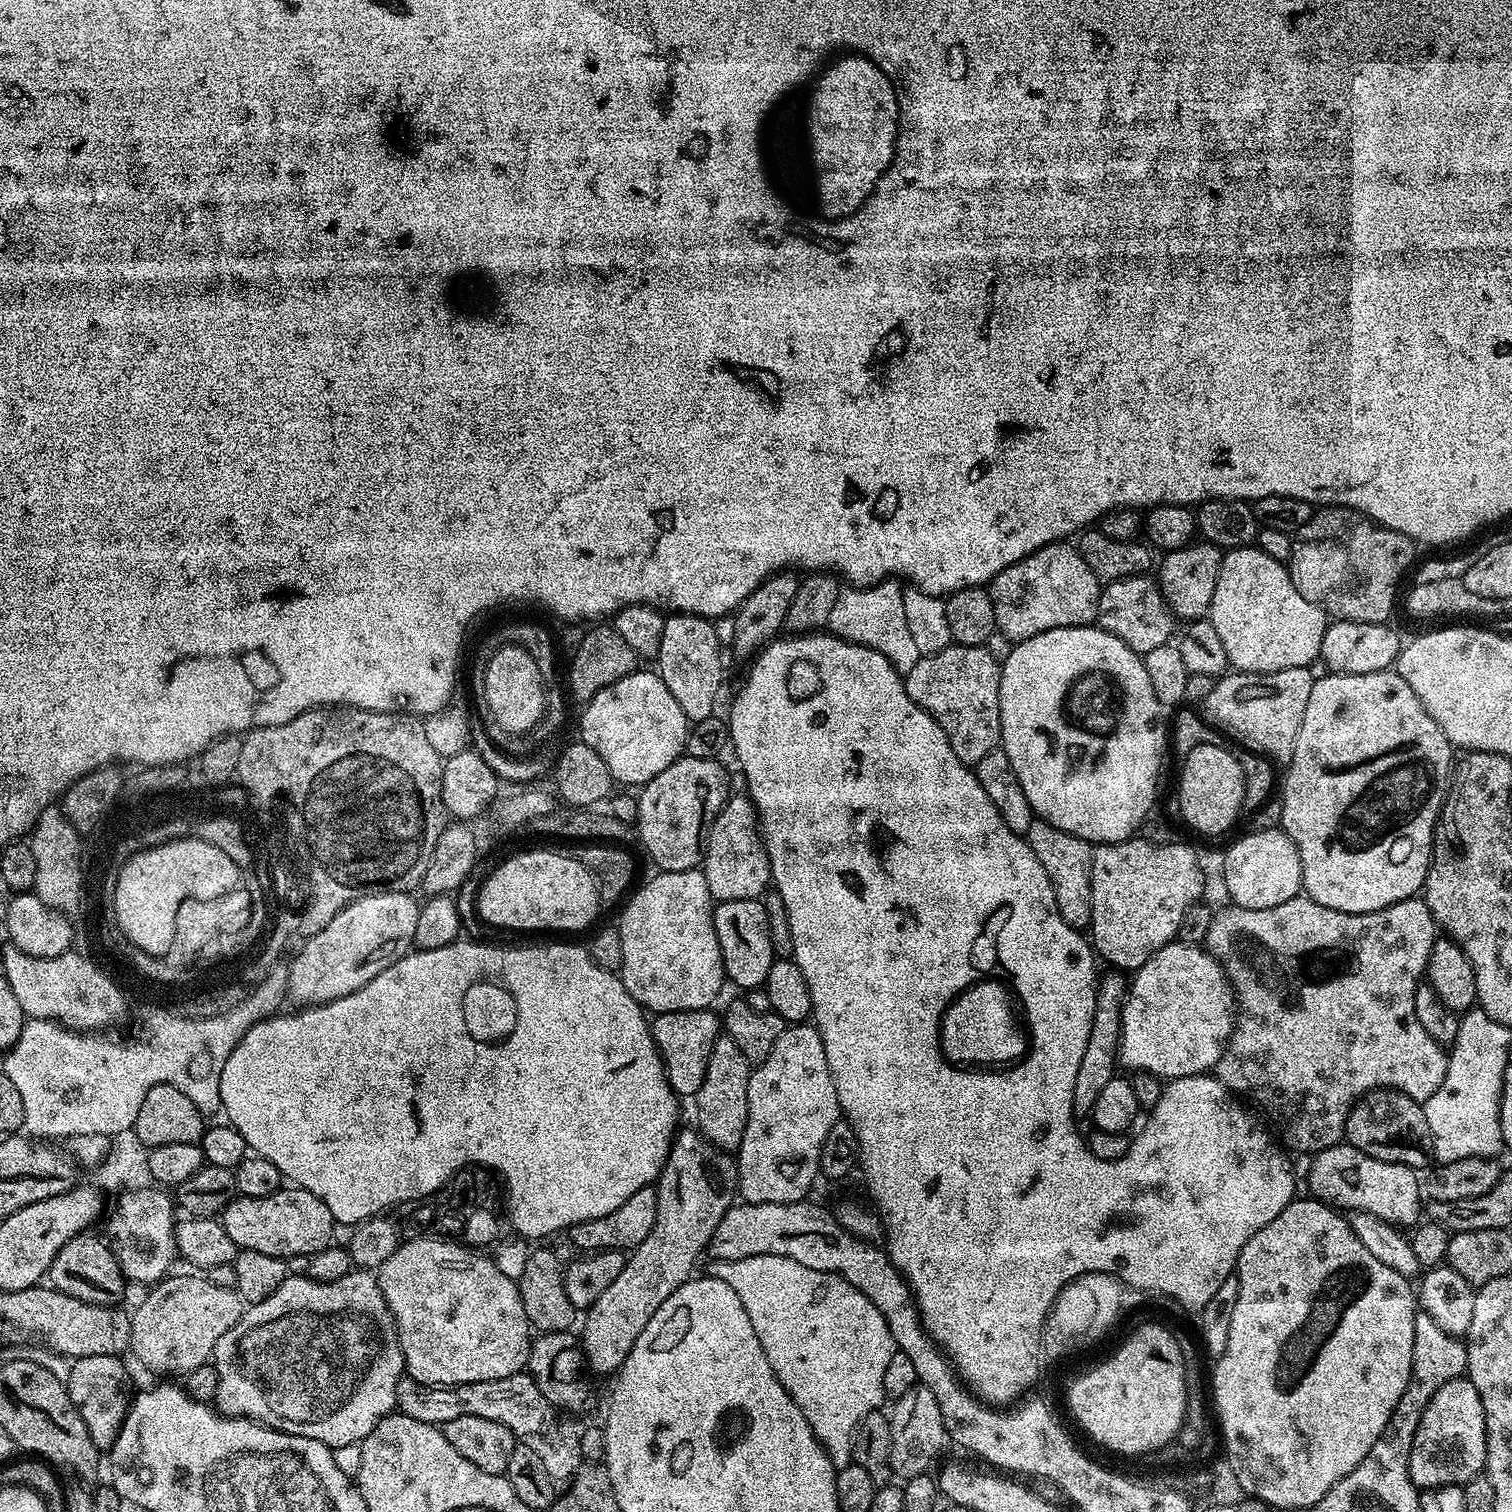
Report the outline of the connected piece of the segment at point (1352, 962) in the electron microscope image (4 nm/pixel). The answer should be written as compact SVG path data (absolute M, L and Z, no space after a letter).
M1306 894L1290 898L1290 902L1282 902L1282 906L1270 906L1266 910L1250 910L1227 906L1215 913L1210 924L1210 934L1206 934L1204 944L1218 963L1224 968L1232 990L1236 994L1238 1015L1232 1037L1228 1039L1219 1062L1216 1063L1215 1075L1228 1087L1229 1092L1237 1097L1249 1096L1257 1100L1266 1111L1272 1112L1274 1119L1280 1123L1279 1139L1296 1154L1315 1154L1344 1140L1344 1123L1350 1114L1353 1104L1361 1096L1374 1088L1396 1088L1405 1092L1410 1098L1426 1101L1448 1076L1449 1053L1418 1023L1418 1014L1414 1014L1414 990L1422 983L1430 958L1430 950L1438 938L1438 925L1432 917L1423 899L1413 898L1394 902L1394 906L1386 906L1373 912L1343 912L1330 910L1330 906L1322 906L1311 900Z

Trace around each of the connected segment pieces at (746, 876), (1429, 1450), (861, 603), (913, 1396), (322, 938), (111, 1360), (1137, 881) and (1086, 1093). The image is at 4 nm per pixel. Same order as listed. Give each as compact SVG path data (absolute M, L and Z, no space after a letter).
M732 794L724 801L722 810L716 815L716 821L708 832L708 844L704 848L702 871L706 878L706 886L710 890L713 901L760 900L769 891L772 879L772 864L764 849L764 839L760 836L760 821L756 818L756 808L744 794Z
M1467 1378L1451 1380L1430 1398L1422 1422L1414 1434L1414 1442L1408 1455L1410 1478L1416 1487L1437 1488L1469 1484L1485 1471L1486 1462L1486 1414L1482 1410L1482 1398L1474 1390L1474 1382Z
M889 578L867 586L845 587L838 594L838 602L834 602L834 610L830 610L826 628L834 636L878 650L878 654L886 657L901 674L906 674L914 670L921 654L906 622L903 605L905 589L900 584L899 579Z
M919 1382L902 1398L891 1405L890 1419L892 1421L892 1437L890 1438L890 1466L893 1477L901 1481L915 1476L923 1476L929 1471L932 1463L937 1463L936 1455L946 1445L946 1433L942 1422L942 1409L938 1406L938 1398L925 1385Z
M375 892L348 904L326 925L321 932L307 937L300 953L290 960L288 967L288 994L296 1006L328 1004L351 992L357 992L366 982L375 978L376 973L389 964L407 956L413 947L414 926L418 923L420 904L408 892Z
M77 1356L71 1361L72 1369L66 1375L70 1398L82 1422L86 1422L86 1430L94 1446L101 1450L111 1449L120 1430L120 1421L128 1413L130 1391L124 1362L118 1356Z
M1139 838L1101 844L1092 862L1090 943L1099 959L1116 970L1141 968L1147 957L1173 943L1190 906L1201 903L1204 872L1192 848L1173 842L1152 845Z
M1109 971L1109 976L1101 975L1096 989L1096 1010L1094 1026L1090 1028L1090 1042L1086 1042L1086 1050L1082 1054L1082 1066L1078 1066L1078 1078L1074 1086L1074 1102L1072 1111L1077 1117L1087 1117L1092 1111L1094 1102L1098 1102L1098 1094L1118 1075L1118 1053L1120 1050L1120 1012L1124 1008L1124 997L1129 981L1123 980L1121 973Z

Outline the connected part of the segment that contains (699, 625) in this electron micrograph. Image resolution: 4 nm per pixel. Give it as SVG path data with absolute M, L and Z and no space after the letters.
M689 612L669 615L662 626L662 642L654 657L655 671L666 690L674 694L674 702L682 706L682 714L692 724L710 718L717 711L716 699L724 684L724 656L720 653L720 636L711 619Z

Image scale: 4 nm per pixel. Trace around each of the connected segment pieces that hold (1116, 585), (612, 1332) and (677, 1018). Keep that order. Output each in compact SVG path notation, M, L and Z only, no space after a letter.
M1151 575L1109 580L1101 587L1096 624L1122 638L1130 650L1143 654L1169 643L1173 639L1172 620L1174 621L1174 613L1168 597Z
M680 1130L672 1138L664 1168L660 1171L659 1178L655 1180L654 1187L658 1198L658 1218L654 1222L654 1230L646 1234L646 1238L637 1248L631 1249L622 1266L622 1274L618 1274L618 1278L614 1278L614 1282L606 1286L602 1298L598 1298L598 1302L594 1302L585 1315L588 1317L584 1320L582 1352L586 1357L587 1367L589 1364L600 1376L606 1375L607 1372L615 1374L620 1371L638 1334L642 1334L642 1330L646 1330L646 1322L654 1318L654 1310L658 1310L658 1306L662 1306L662 1302L666 1302L666 1298L670 1298L670 1294L674 1294L678 1286L693 1279L697 1271L696 1259L699 1258L700 1252L702 1256L707 1249L718 1222L722 1222L726 1210L732 1207L737 1199L736 1162L729 1153L716 1148L705 1136L701 1136L699 1131Z
M686 1010L685 1012L662 1012L653 1015L650 1020L652 1037L656 1049L664 1059L664 1073L668 1085L672 1087L677 1097L695 1097L696 1091L702 1086L706 1078L706 1066L710 1062L710 1050L714 1046L716 1037L721 1035L722 1020L715 1011Z

